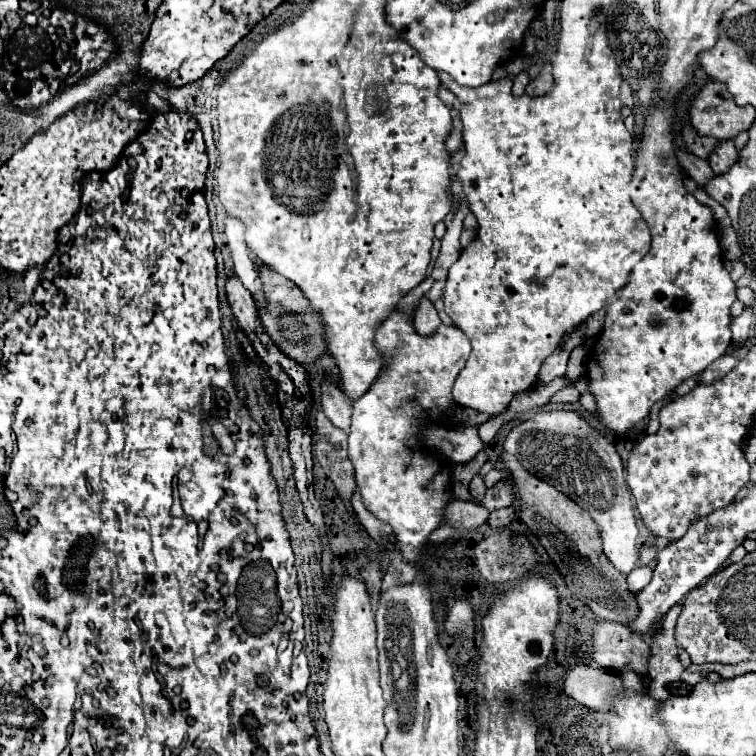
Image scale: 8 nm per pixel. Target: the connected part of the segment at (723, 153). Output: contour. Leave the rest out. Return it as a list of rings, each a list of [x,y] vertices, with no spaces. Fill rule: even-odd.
[[[722,140],[712,150],[712,154],[708,158],[708,164],[716,174],[722,174],[736,162],[736,158],[738,158],[738,150],[736,150],[734,142],[732,140]]]

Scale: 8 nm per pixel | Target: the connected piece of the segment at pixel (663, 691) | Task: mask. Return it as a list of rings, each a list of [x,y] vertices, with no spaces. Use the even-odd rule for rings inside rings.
[[[676,604],[668,610],[668,614],[662,620],[662,630],[652,636],[651,656],[648,662],[648,676],[650,685],[646,694],[652,698],[668,698],[668,684],[674,680],[680,680],[680,674],[684,672],[684,666],[678,662],[678,646],[674,640],[674,626],[676,618],[682,612],[682,604]]]

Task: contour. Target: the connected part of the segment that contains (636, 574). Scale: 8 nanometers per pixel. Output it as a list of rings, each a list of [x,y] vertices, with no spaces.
[[[640,566],[636,570],[630,572],[630,576],[626,576],[626,584],[628,584],[628,590],[630,592],[638,592],[640,588],[644,588],[652,578],[652,568],[648,566]]]

